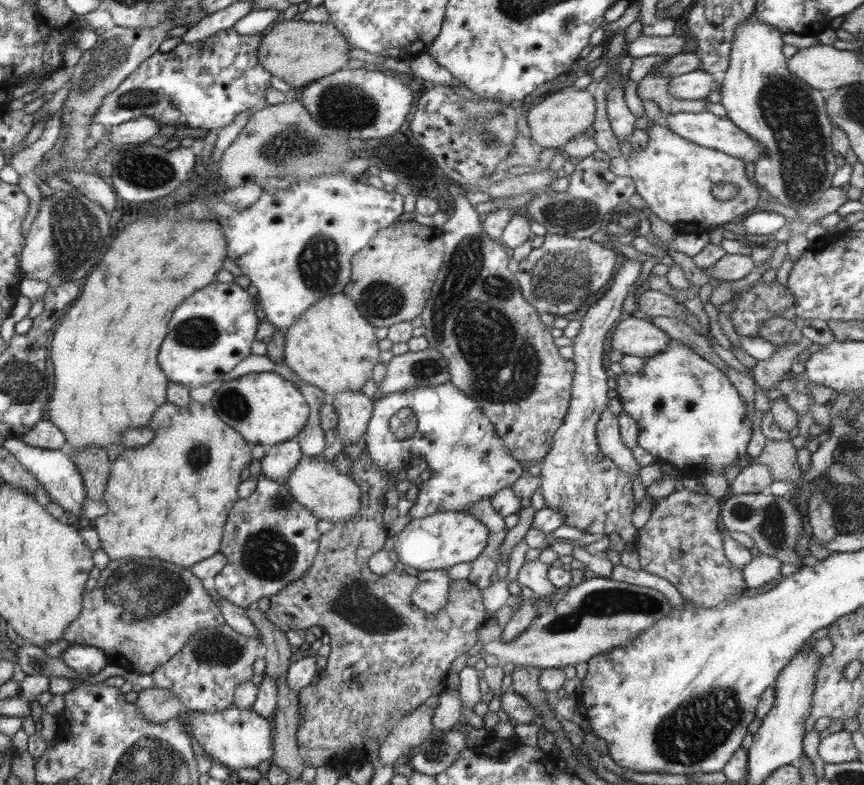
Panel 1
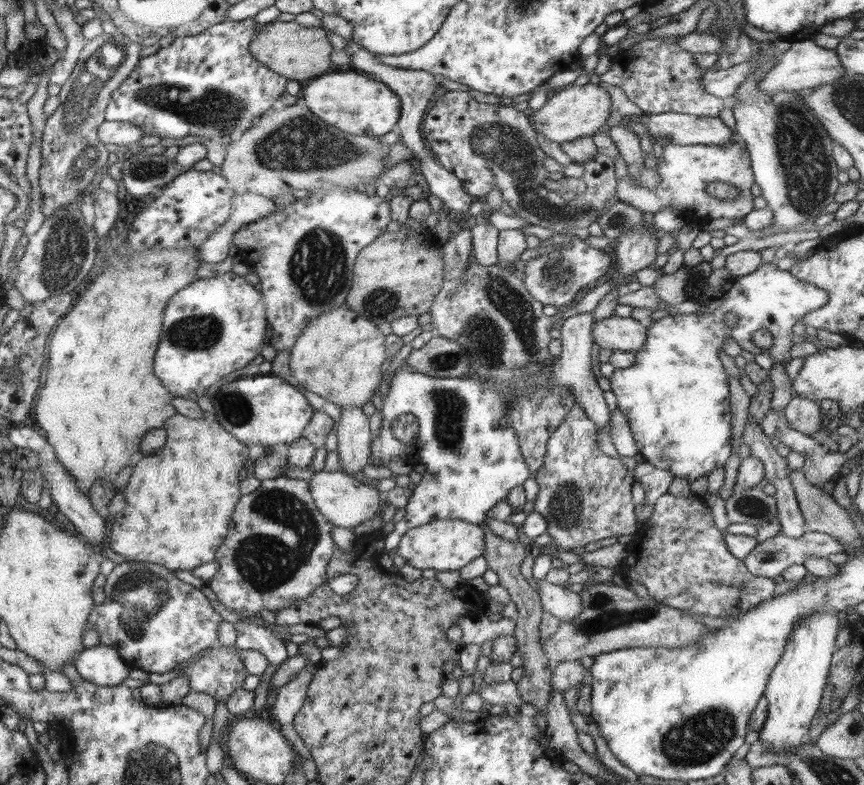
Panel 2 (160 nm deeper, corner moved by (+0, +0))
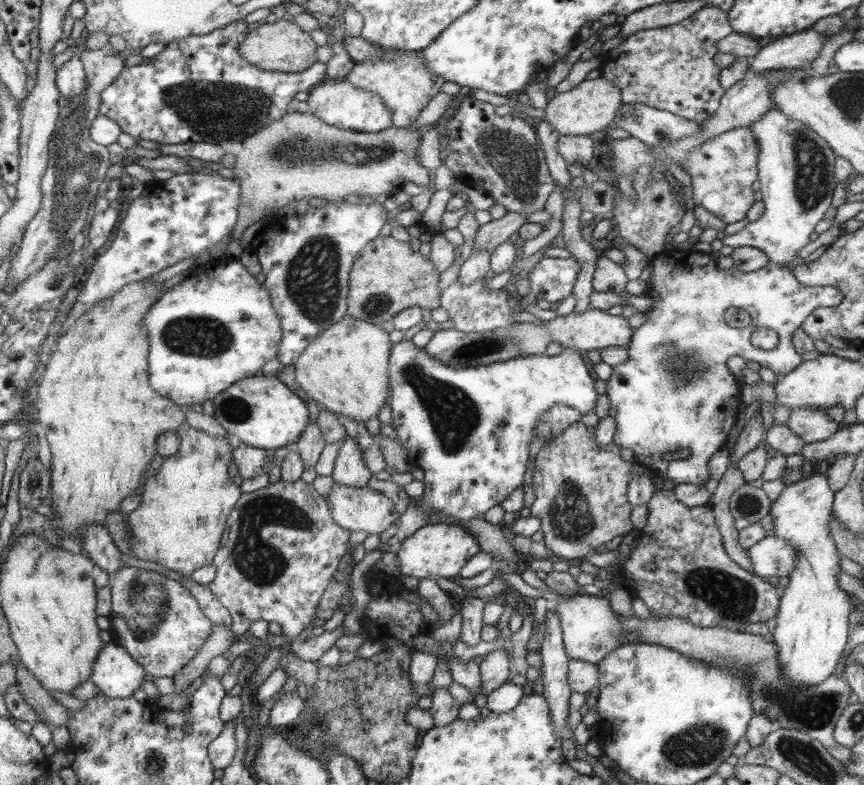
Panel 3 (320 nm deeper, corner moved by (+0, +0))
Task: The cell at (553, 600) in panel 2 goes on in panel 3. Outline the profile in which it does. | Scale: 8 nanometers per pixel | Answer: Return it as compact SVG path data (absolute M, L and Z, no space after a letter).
M579 592L570 596L568 603L553 603L551 607L559 614L565 650L568 657L578 661L598 665L616 650L622 642L623 628L616 613L610 606L609 599L598 595Z

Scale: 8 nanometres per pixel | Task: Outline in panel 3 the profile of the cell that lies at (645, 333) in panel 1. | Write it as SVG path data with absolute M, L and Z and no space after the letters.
M592 308L581 313L572 311L566 316L557 315L556 318L541 323L538 323L538 320L537 323L516 323L492 332L465 333L454 328L439 329L432 335L424 350L443 363L448 363L448 366L488 366L522 357L523 354L544 356L547 354L548 344L552 342L559 342L563 348L577 348L583 352L628 345L634 330L628 324L628 319L622 315L610 315L606 311Z

